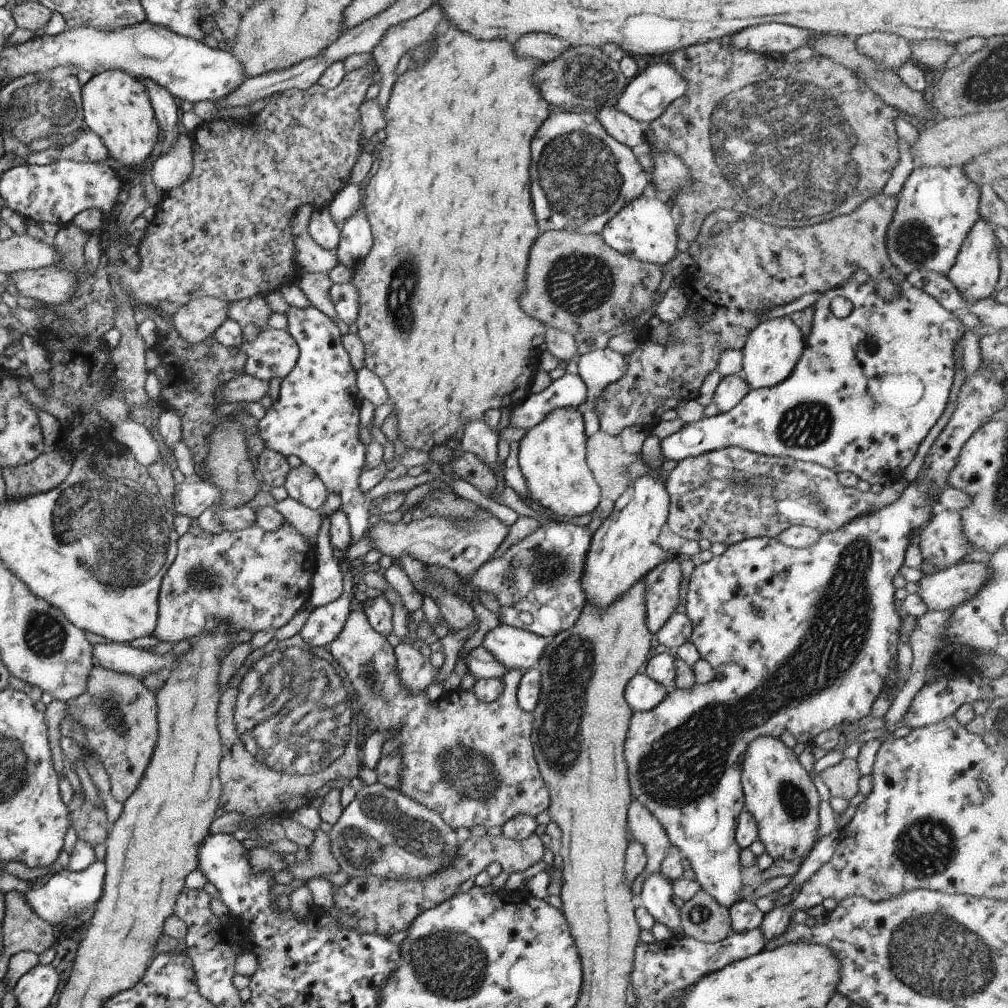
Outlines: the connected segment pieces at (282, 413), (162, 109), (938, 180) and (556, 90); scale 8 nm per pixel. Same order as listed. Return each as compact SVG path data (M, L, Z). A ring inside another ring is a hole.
M315 306L291 307L285 314L287 331L298 345L300 354L296 366L283 378L278 399L257 427L268 449L285 457L294 454L324 481L328 492L338 492L342 510L349 520L351 544L363 538L368 528L368 511L374 507L382 513L398 510L404 492L388 494L379 506L370 504L359 487L359 476L366 460L367 446L358 438L362 396L357 387L357 371L341 343L339 326Z
M150 79L140 80L146 85L159 128L164 132L162 153L165 153L181 135L178 131L178 106L176 100L170 92L158 86L154 81Z
M916 166L895 197L897 207L889 224L886 244L890 260L906 276L914 268L922 268L947 275L956 262L963 242L971 228L982 216L978 210L980 186L965 173L964 167L920 167Z
M568 45L557 59L539 64L534 76L542 98L553 109L561 106L576 108L578 105L594 112L605 106L616 105L630 81L624 76L619 61L610 58L601 47L594 45Z

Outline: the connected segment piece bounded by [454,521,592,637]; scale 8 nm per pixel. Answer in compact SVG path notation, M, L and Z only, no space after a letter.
M553 521L550 523L542 523L535 532L530 534L528 537L524 538L518 544L512 546L504 556L500 557L499 559L488 560L488 562L484 563L477 571L476 574L473 574L472 577L468 579L464 579L460 577L463 581L463 587L461 585L462 591L454 592L460 597L464 597L470 604L479 604L479 599L477 598L476 594L472 591L472 586L478 590L486 590L491 592L496 596L498 602L500 603L500 610L502 612L501 616L499 617L499 622L504 625L510 625L516 627L517 629L524 629L528 632L537 634L538 636L545 637L545 636L556 636L559 632L567 631L571 626L574 626L574 623L578 620L578 617L582 614L583 608L587 603L582 585L581 585L581 576L583 575L583 570L585 566L585 558L588 554L588 549L591 545L591 536L590 531L587 527L579 527L573 524L568 523L559 523L557 521Z

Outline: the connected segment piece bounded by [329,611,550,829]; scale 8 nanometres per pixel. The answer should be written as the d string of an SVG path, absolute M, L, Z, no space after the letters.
M351 611L340 631L340 634L338 634L329 645L329 651L332 653L332 656L334 656L334 658L345 668L345 671L356 690L358 703L361 706L360 709L368 716L368 720L370 720L370 725L366 726L364 733L369 736L375 731L398 730L396 735L391 739L397 738L404 743L402 744L402 747L397 750L395 756L400 758L403 762L403 771L401 772L400 780L401 786L399 790L407 797L413 798L416 802L419 802L420 804L427 806L430 810L437 812L442 817L442 820L453 829L456 829L457 827L470 828L473 825L484 826L484 828L488 829L492 828L492 826L502 826L506 821L509 821L510 818L516 815L532 815L533 817L536 817L540 812L549 810L549 790L543 781L538 763L534 758L531 741L534 717L532 716L532 713L524 712L524 710L518 706L517 701L518 685L525 671L520 669L508 669L508 673L504 673L501 678L504 685L502 694L496 700L489 703L479 701L472 691L465 691L462 688L458 688L458 690L455 691L445 691L438 700L432 701L428 699L428 695L425 691L414 694L402 684L399 677L397 658L395 657L393 646L388 642L386 636L378 634L378 631L372 628L364 611Z

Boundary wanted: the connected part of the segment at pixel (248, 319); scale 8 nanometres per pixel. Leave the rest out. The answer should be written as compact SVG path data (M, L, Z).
M254 297L229 303L227 318L235 320L241 327L245 324L255 324L260 330L265 330L272 308L263 297Z

